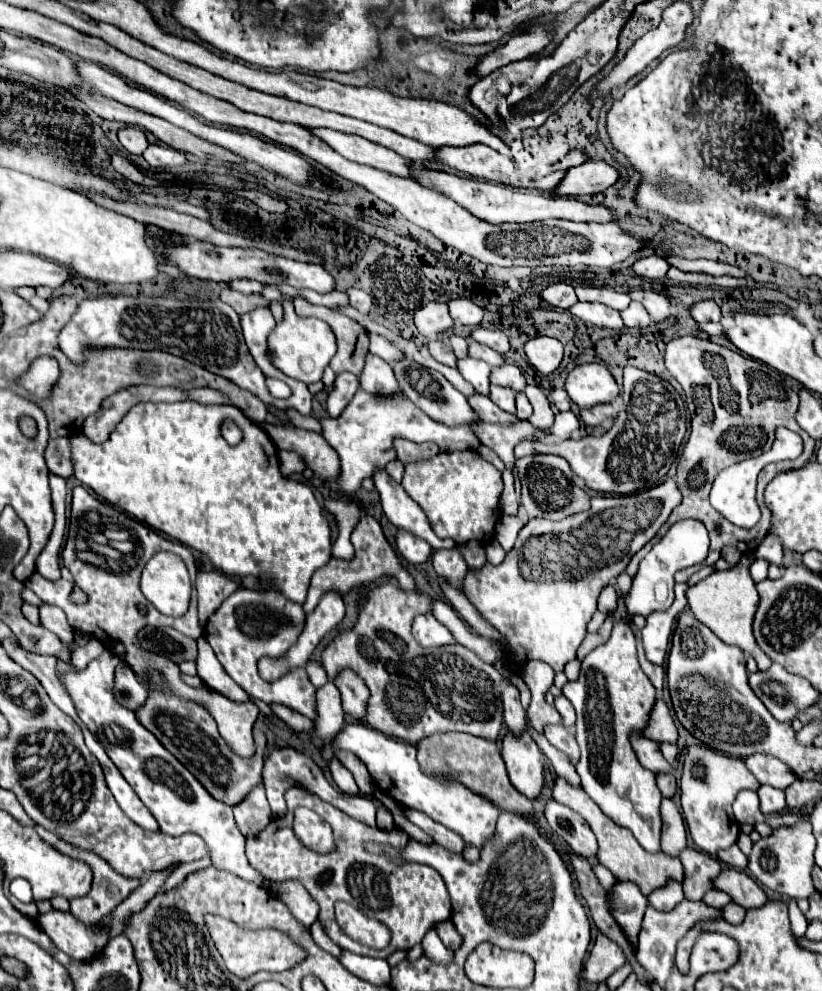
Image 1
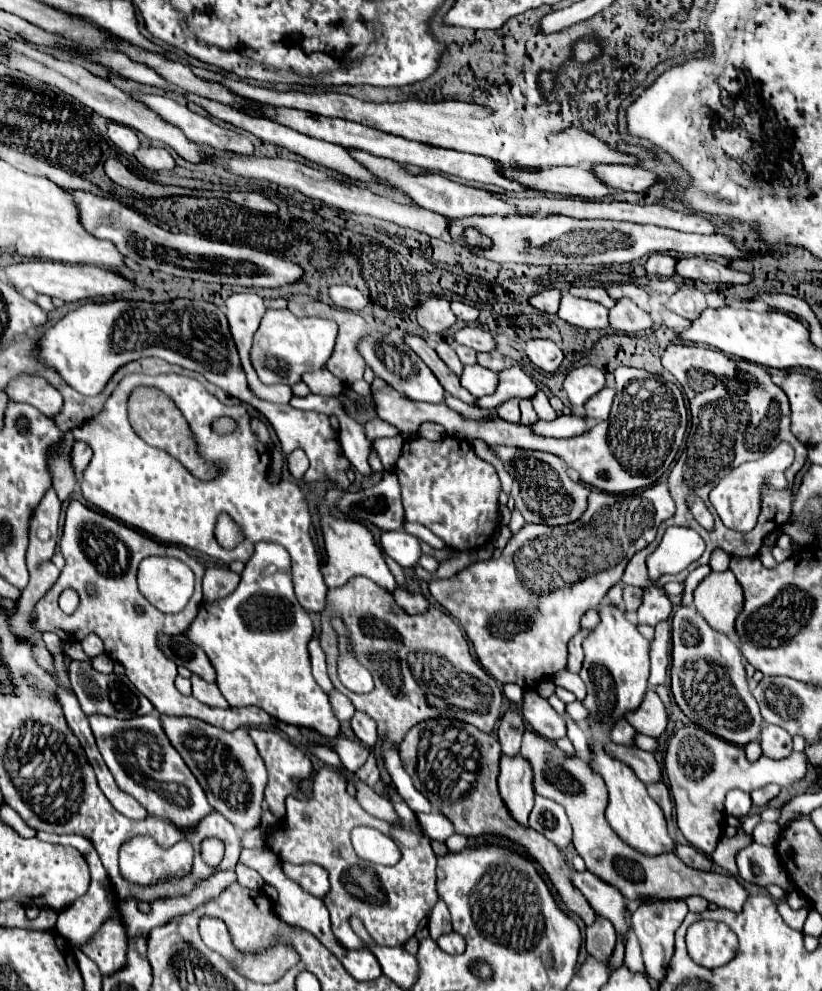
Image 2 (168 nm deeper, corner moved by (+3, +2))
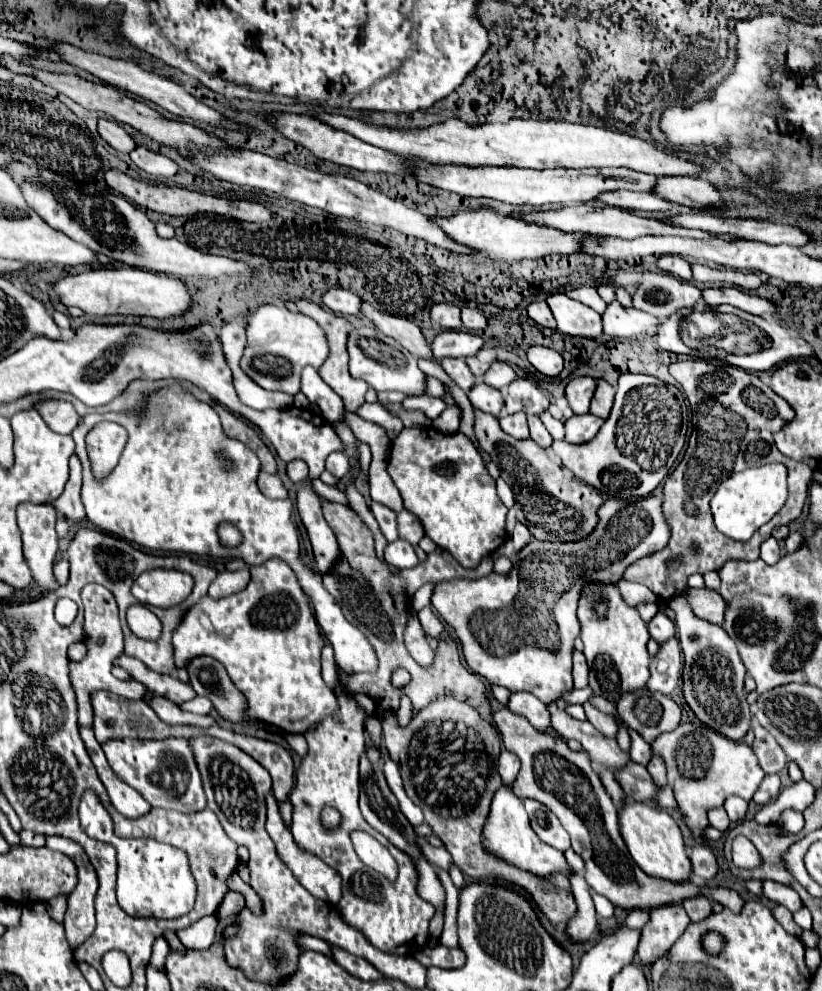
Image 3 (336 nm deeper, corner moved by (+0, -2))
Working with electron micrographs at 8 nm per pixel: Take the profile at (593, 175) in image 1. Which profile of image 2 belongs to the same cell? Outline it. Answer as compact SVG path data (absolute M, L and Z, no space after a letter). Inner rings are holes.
M591 165L589 169L601 183L621 191L647 191L655 183L655 175L637 165Z

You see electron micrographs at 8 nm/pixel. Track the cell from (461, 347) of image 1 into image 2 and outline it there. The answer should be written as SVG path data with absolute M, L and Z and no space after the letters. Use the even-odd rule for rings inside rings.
M455 343L453 349L455 349L455 353L457 353L457 357L461 359L463 365L473 365L475 363L475 351L471 347L463 347L463 345Z

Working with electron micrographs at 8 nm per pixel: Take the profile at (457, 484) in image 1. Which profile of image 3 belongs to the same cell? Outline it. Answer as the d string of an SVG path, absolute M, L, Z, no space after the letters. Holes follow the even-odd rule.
M404 427L400 435L392 439L386 471L404 499L404 507L420 519L426 537L430 537L440 549L448 551L462 567L474 569L482 561L482 557L494 553L494 549L498 549L506 541L504 519L508 507L498 499L496 481L488 475L482 455L478 453L470 437L462 437L466 437L462 431L446 435L436 431L434 427Z

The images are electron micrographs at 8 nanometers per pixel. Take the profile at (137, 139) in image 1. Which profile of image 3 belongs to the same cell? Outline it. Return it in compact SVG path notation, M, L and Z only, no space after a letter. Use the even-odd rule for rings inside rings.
M98 119L98 133L100 137L110 145L114 147L116 151L122 151L122 153L130 153L136 143L134 139L124 131L124 127L120 127L116 121L110 121L110 119Z

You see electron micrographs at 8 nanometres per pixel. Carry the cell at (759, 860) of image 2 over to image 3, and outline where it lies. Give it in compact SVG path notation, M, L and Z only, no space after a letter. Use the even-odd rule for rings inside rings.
M736 837L732 843L732 859L736 867L752 869L760 865L760 855L756 847L746 839L746 837Z

